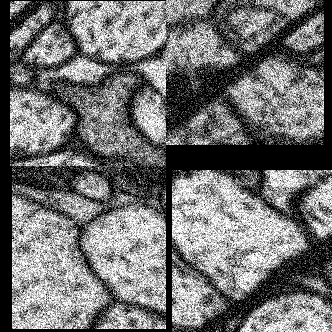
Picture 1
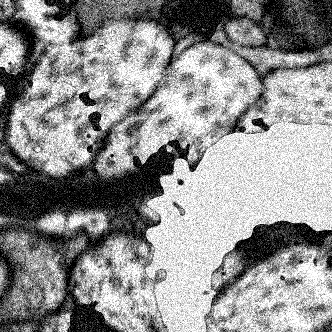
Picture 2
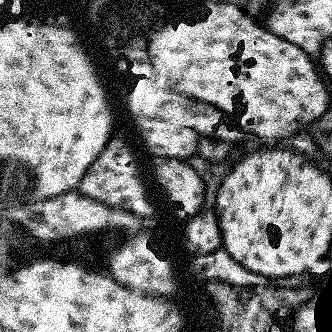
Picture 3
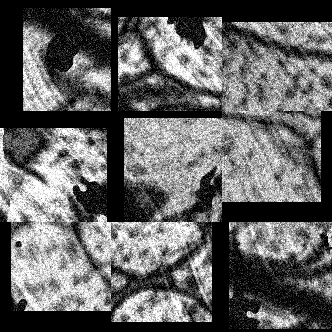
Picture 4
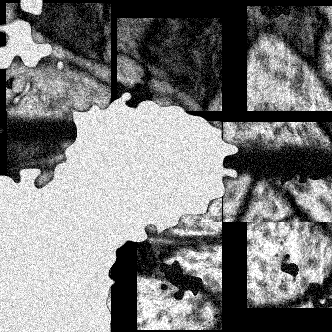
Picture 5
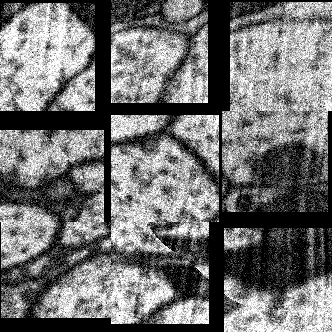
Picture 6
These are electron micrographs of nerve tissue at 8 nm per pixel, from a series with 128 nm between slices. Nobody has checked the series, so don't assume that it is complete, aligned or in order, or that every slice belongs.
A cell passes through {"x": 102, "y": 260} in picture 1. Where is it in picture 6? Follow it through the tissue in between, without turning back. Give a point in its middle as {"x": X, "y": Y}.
{"x": 118, "y": 86}

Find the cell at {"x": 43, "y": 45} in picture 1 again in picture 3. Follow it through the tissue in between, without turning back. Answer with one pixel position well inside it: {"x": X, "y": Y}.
{"x": 202, "y": 234}

